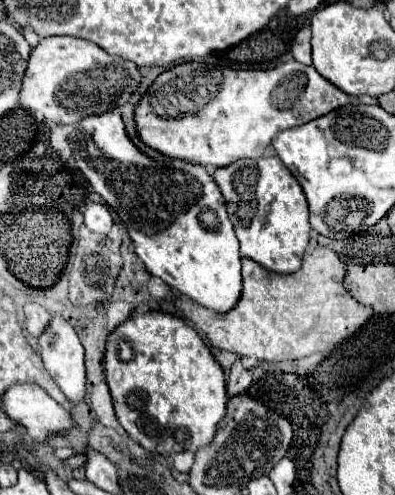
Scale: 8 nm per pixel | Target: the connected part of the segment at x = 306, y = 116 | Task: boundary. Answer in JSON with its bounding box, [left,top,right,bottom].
[136,60,378,168]

